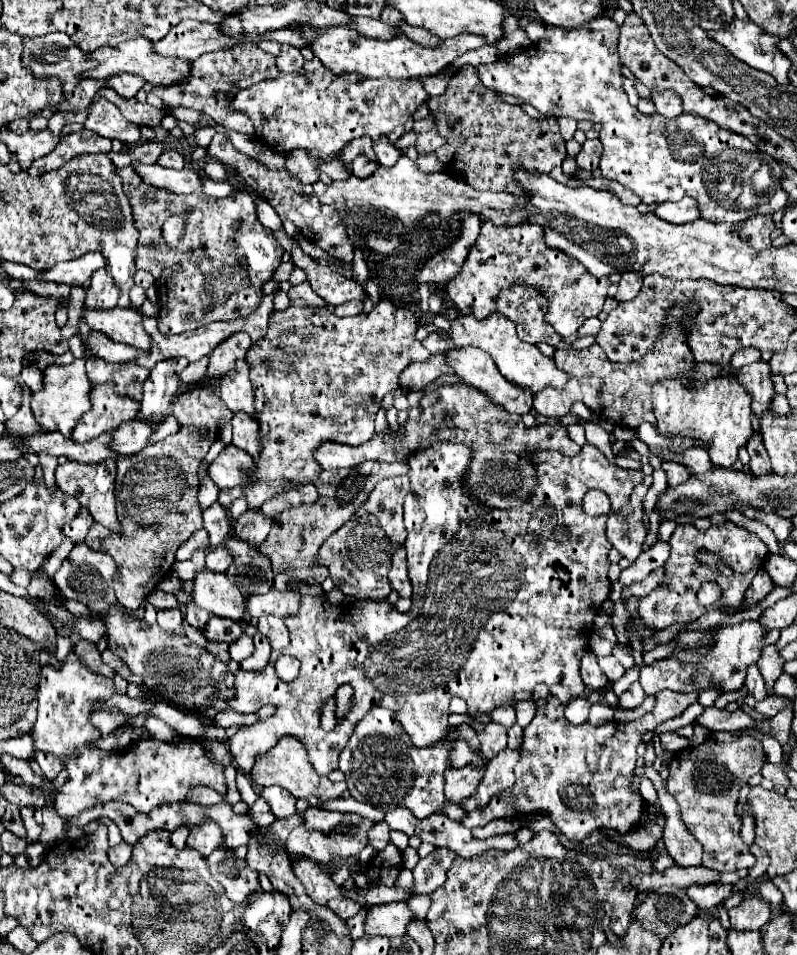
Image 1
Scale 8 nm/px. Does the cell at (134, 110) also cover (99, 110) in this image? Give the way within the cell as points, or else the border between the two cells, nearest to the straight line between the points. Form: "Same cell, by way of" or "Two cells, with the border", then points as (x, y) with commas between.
Two cells, with the border (96, 98), (106, 98), (112, 101), (112, 103), (118, 106), (118, 109), (120, 109), (122, 115), (128, 121), (141, 126)

